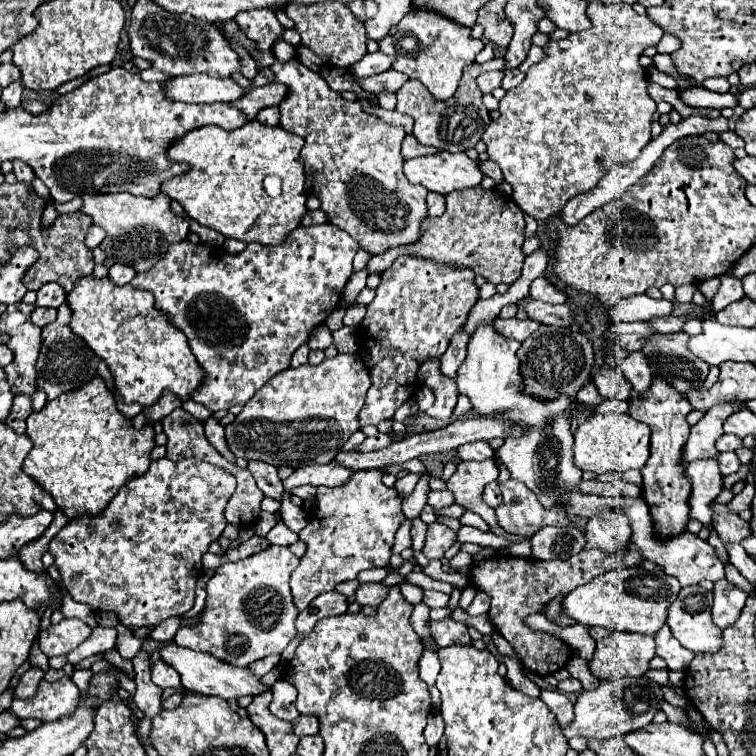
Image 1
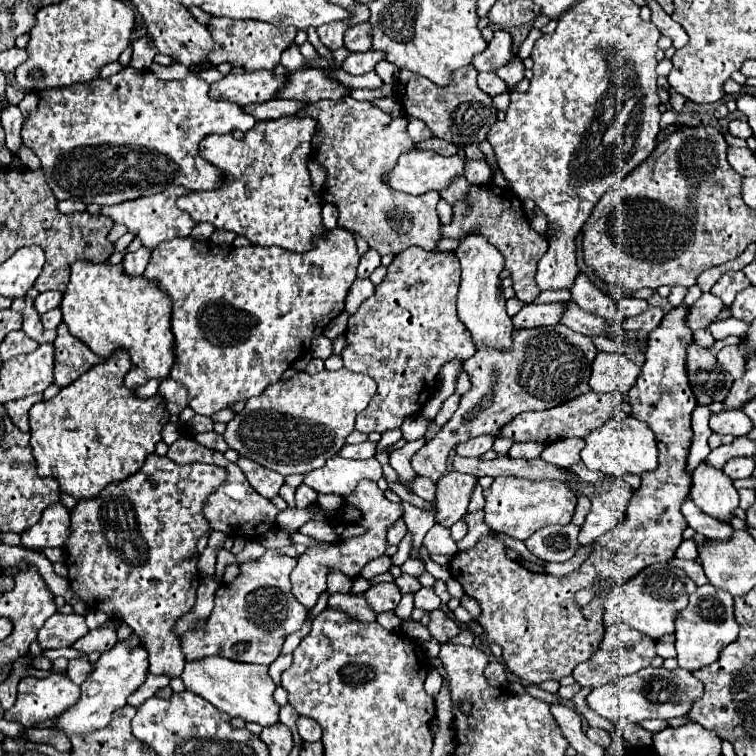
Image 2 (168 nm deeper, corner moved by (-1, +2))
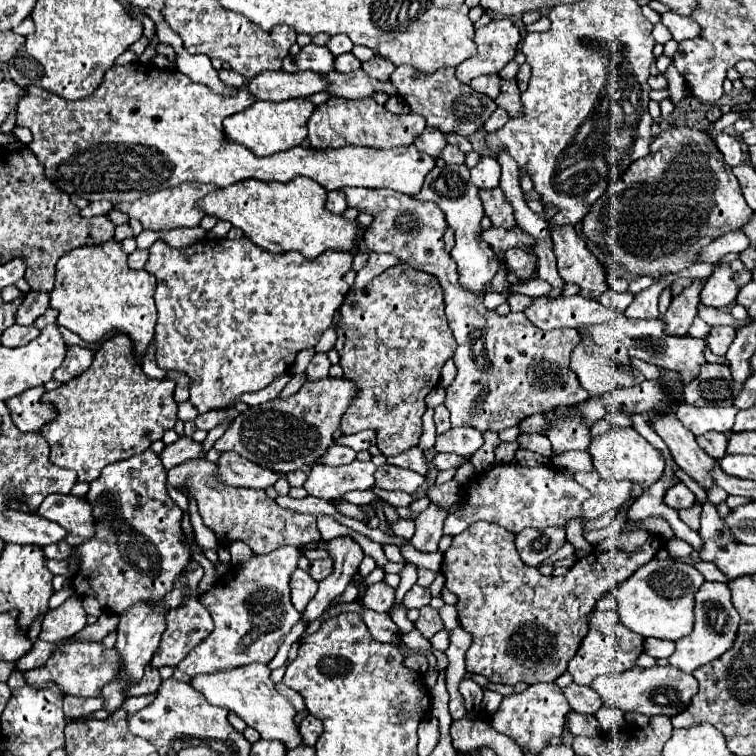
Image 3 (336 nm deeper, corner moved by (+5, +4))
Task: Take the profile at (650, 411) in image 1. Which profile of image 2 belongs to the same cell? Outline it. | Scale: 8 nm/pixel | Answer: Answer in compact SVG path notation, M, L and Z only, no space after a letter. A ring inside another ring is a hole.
M682 303L670 309L662 323L650 333L646 347L646 363L638 375L636 385L628 393L632 415L644 421L658 443L656 473L642 475L642 487L634 491L626 519L610 533L600 537L592 555L566 577L548 573L532 573L518 561L506 557L506 545L498 535L484 535L472 549L458 551L448 569L452 577L464 587L464 593L480 603L480 617L476 619L484 629L482 645L500 645L504 649L504 663L510 673L526 683L540 685L546 679L560 681L572 675L574 667L596 651L604 637L604 597L596 597L590 605L578 607L574 603L576 591L592 587L596 581L608 581L612 587L624 585L636 577L644 567L674 559L682 543L682 531L688 527L680 511L688 489L692 485L686 473L686 457L692 441L690 415L696 407L694 393L686 375L686 347L694 341L692 329L686 325L688 305Z

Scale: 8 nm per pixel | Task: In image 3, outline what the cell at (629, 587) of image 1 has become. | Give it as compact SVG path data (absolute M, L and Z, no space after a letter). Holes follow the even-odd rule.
M654 559L642 565L630 579L616 587L618 615L622 623L638 635L676 641L684 635L690 635L692 631L694 595L702 583L702 573L696 571L690 563L684 563L680 559Z

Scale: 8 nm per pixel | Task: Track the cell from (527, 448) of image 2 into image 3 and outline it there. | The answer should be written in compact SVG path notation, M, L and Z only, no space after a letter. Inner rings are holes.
M520 435L518 437L518 445L522 449L528 451L536 451L544 457L552 457L552 449L550 449L550 441L546 435Z

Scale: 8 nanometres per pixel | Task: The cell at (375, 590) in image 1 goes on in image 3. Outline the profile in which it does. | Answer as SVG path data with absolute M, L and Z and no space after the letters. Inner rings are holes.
M384 581L374 583L374 585L366 587L364 597L362 597L362 603L368 609L376 611L376 613L388 613L390 607L394 605L394 589L388 587Z

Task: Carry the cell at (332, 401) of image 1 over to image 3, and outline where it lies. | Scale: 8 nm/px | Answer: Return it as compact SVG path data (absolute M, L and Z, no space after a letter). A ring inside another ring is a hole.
M326 377L318 381L306 381L298 393L290 399L272 399L256 407L248 407L234 417L226 433L214 443L218 451L236 451L248 461L288 473L296 469L308 469L320 461L324 451L334 443L334 431L340 429L340 419L350 407L358 387L346 377Z

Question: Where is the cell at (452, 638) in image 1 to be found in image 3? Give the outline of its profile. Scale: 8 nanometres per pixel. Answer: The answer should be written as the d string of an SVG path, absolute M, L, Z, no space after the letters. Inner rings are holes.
M430 605L422 607L422 609L420 609L420 617L418 617L418 631L420 631L426 639L430 639L432 635L436 635L436 633L442 631L442 629L444 629L444 623L442 623L438 611L432 609Z

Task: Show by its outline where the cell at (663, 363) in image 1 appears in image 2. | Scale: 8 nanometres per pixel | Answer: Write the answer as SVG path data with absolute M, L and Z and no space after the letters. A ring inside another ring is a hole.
M696 343L688 347L688 377L698 405L710 405L714 401L722 403L734 383L730 373L720 367L718 359Z

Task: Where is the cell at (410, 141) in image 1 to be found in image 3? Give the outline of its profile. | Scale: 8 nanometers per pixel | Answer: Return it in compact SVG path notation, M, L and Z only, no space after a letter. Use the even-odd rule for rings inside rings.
M446 145L446 147L442 149L440 159L444 159L446 163L456 163L456 165L462 165L462 163L464 163L464 153L462 153L456 145Z

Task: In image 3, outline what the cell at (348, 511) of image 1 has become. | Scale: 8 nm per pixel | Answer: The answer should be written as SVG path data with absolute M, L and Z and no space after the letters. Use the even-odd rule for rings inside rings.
M298 567L290 577L290 589L292 589L292 605L298 611L302 611L308 605L308 601L316 595L318 583L304 569Z

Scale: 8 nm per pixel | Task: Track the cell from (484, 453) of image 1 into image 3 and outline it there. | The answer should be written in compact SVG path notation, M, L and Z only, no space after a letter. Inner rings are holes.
M456 427L436 437L434 449L440 453L458 453L464 457L470 457L476 449L480 449L484 443L484 437L474 427Z

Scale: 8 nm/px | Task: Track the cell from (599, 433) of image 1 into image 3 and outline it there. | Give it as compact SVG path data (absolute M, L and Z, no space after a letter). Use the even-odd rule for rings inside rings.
M612 427L604 435L594 437L590 441L590 447L586 449L592 457L594 469L600 473L602 479L628 479L634 483L640 483L644 489L656 483L664 473L664 459L658 449L654 449L640 433L636 433L632 427Z

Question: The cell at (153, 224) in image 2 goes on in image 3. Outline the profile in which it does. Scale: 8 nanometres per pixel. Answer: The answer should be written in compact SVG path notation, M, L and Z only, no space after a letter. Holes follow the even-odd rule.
M182 183L178 187L162 189L154 195L146 195L138 201L132 203L118 203L114 209L126 213L128 217L134 217L142 223L144 229L152 231L168 231L168 229L178 229L178 227L196 227L200 219L204 217L204 211L196 207L196 201L204 197L204 193L214 191L214 185L204 185L204 183Z

